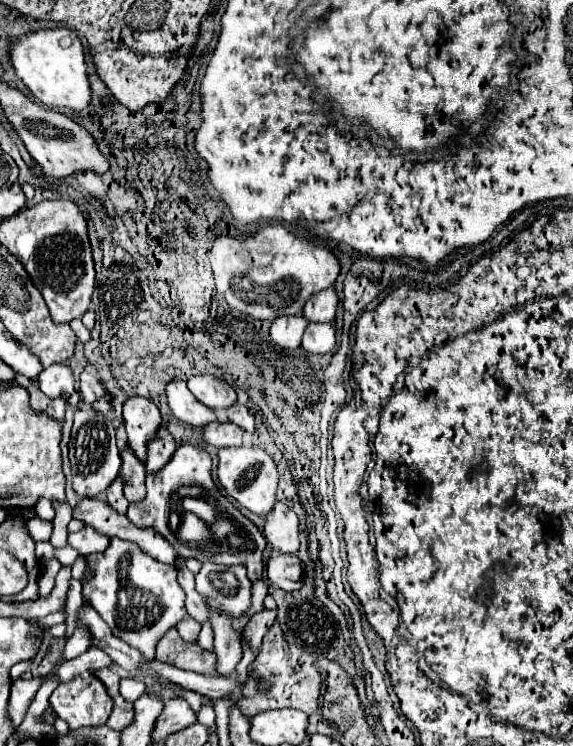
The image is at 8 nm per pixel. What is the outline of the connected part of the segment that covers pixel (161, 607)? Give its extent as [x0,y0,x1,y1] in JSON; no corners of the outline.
[81,537,187,661]

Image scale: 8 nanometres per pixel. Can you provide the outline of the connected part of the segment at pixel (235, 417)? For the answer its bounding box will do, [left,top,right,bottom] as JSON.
[227,405,255,433]

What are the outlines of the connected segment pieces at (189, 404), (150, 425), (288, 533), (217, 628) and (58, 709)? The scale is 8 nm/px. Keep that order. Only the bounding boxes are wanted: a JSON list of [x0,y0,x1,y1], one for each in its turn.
[[165,379,217,427],[123,397,163,461],[263,501,299,553],[209,607,241,675],[49,673,113,729]]

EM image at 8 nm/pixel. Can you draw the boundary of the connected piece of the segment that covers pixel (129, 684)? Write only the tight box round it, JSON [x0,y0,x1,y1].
[121,679,145,703]

